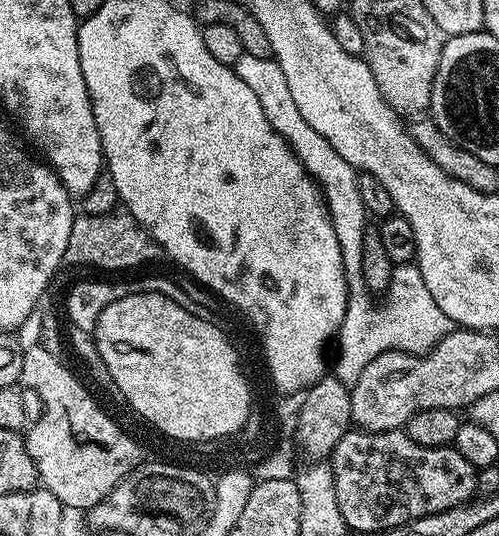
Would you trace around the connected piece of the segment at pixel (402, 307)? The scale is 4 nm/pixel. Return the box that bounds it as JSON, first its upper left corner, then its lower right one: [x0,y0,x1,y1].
[234,53,453,388]

